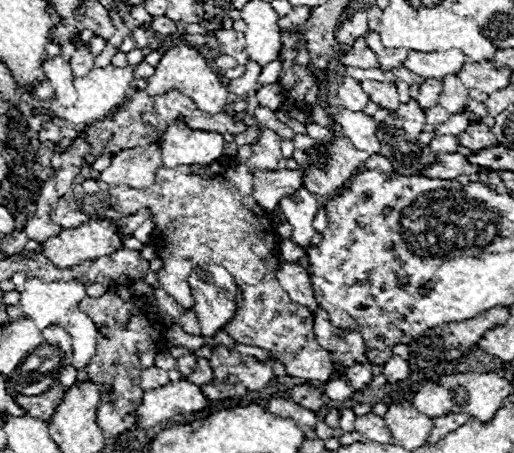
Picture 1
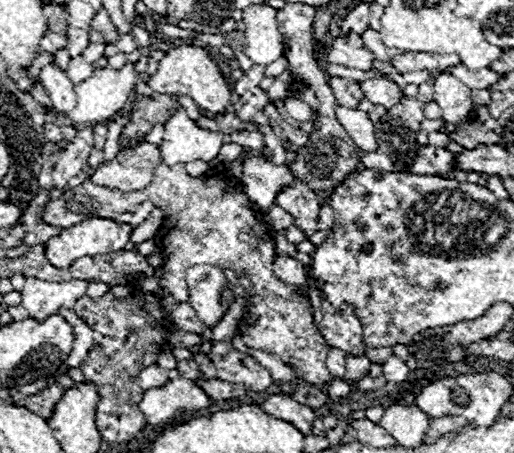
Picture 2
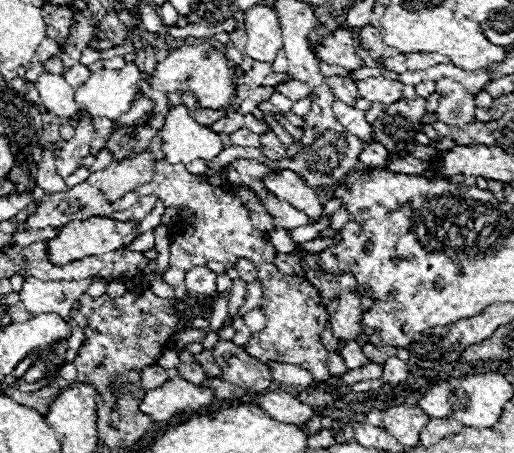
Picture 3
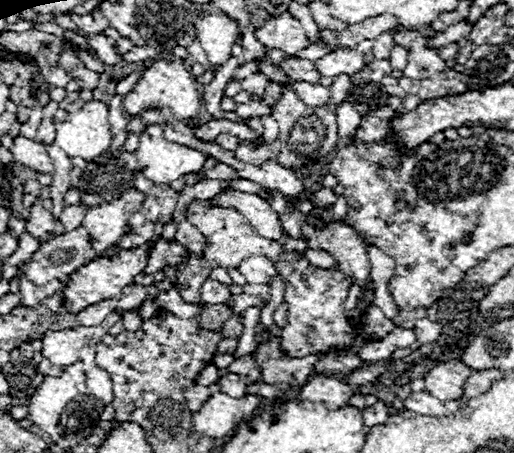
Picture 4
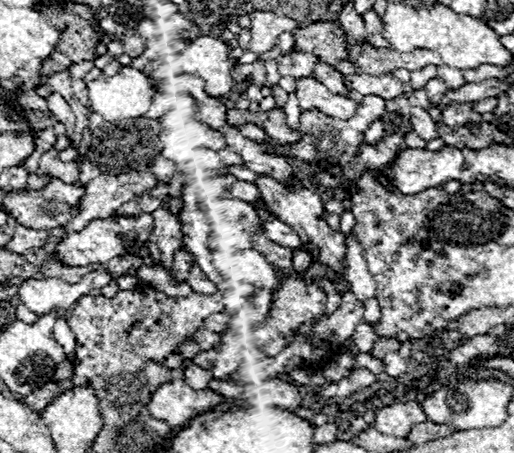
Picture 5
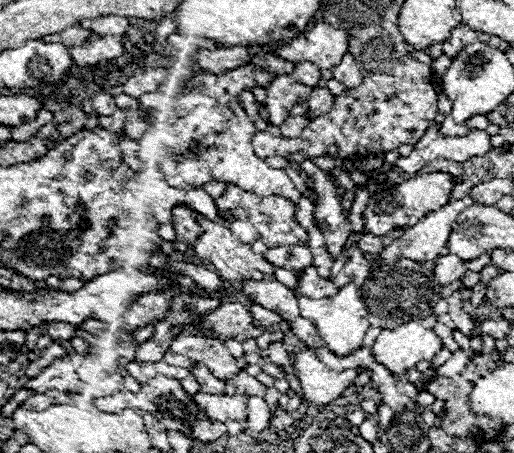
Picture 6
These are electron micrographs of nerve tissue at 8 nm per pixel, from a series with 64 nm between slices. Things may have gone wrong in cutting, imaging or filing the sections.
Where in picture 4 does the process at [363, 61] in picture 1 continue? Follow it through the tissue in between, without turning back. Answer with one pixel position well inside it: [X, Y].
[285, 33]

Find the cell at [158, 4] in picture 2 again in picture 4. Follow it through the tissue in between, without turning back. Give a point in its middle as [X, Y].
[95, 23]

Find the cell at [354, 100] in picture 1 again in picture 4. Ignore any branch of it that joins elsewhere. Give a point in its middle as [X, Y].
[303, 69]

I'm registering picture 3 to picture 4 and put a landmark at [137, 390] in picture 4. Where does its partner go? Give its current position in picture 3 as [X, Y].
[100, 355]

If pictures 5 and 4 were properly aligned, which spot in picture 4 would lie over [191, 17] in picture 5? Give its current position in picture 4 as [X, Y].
[143, 44]

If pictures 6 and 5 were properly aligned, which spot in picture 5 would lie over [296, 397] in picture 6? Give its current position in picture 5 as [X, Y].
[234, 46]

